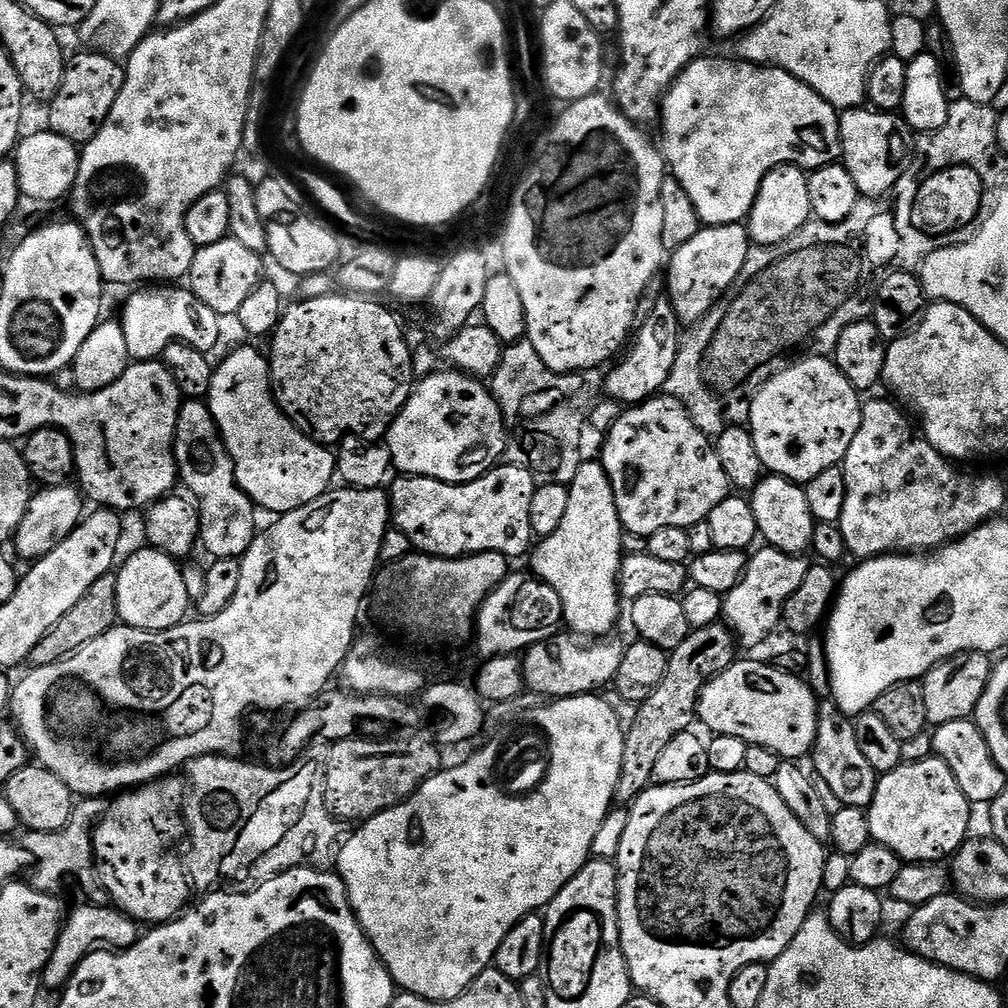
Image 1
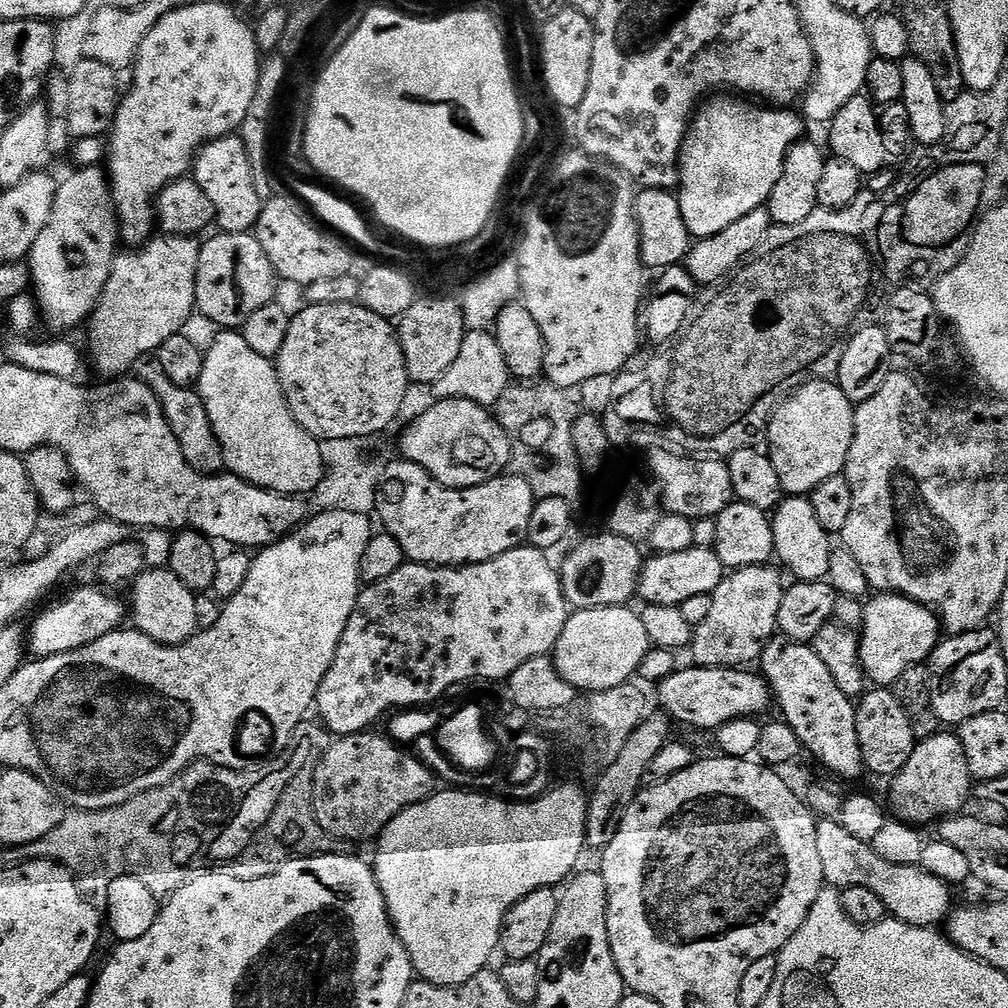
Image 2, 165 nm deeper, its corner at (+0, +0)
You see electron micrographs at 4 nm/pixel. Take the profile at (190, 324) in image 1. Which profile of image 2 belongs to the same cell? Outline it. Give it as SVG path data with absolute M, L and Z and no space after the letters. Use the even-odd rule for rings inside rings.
M145 358L137 362L134 376L143 384L150 385L154 394L160 399L162 410L170 422L170 430L174 430L174 438L178 438L182 458L186 458L186 462L190 462L190 466L203 476L223 473L224 451L214 434L214 426L210 426L210 414L206 414L206 406L202 402L199 391L174 386L174 382L170 382L170 378L166 378L166 374L162 371L162 362L154 358Z

